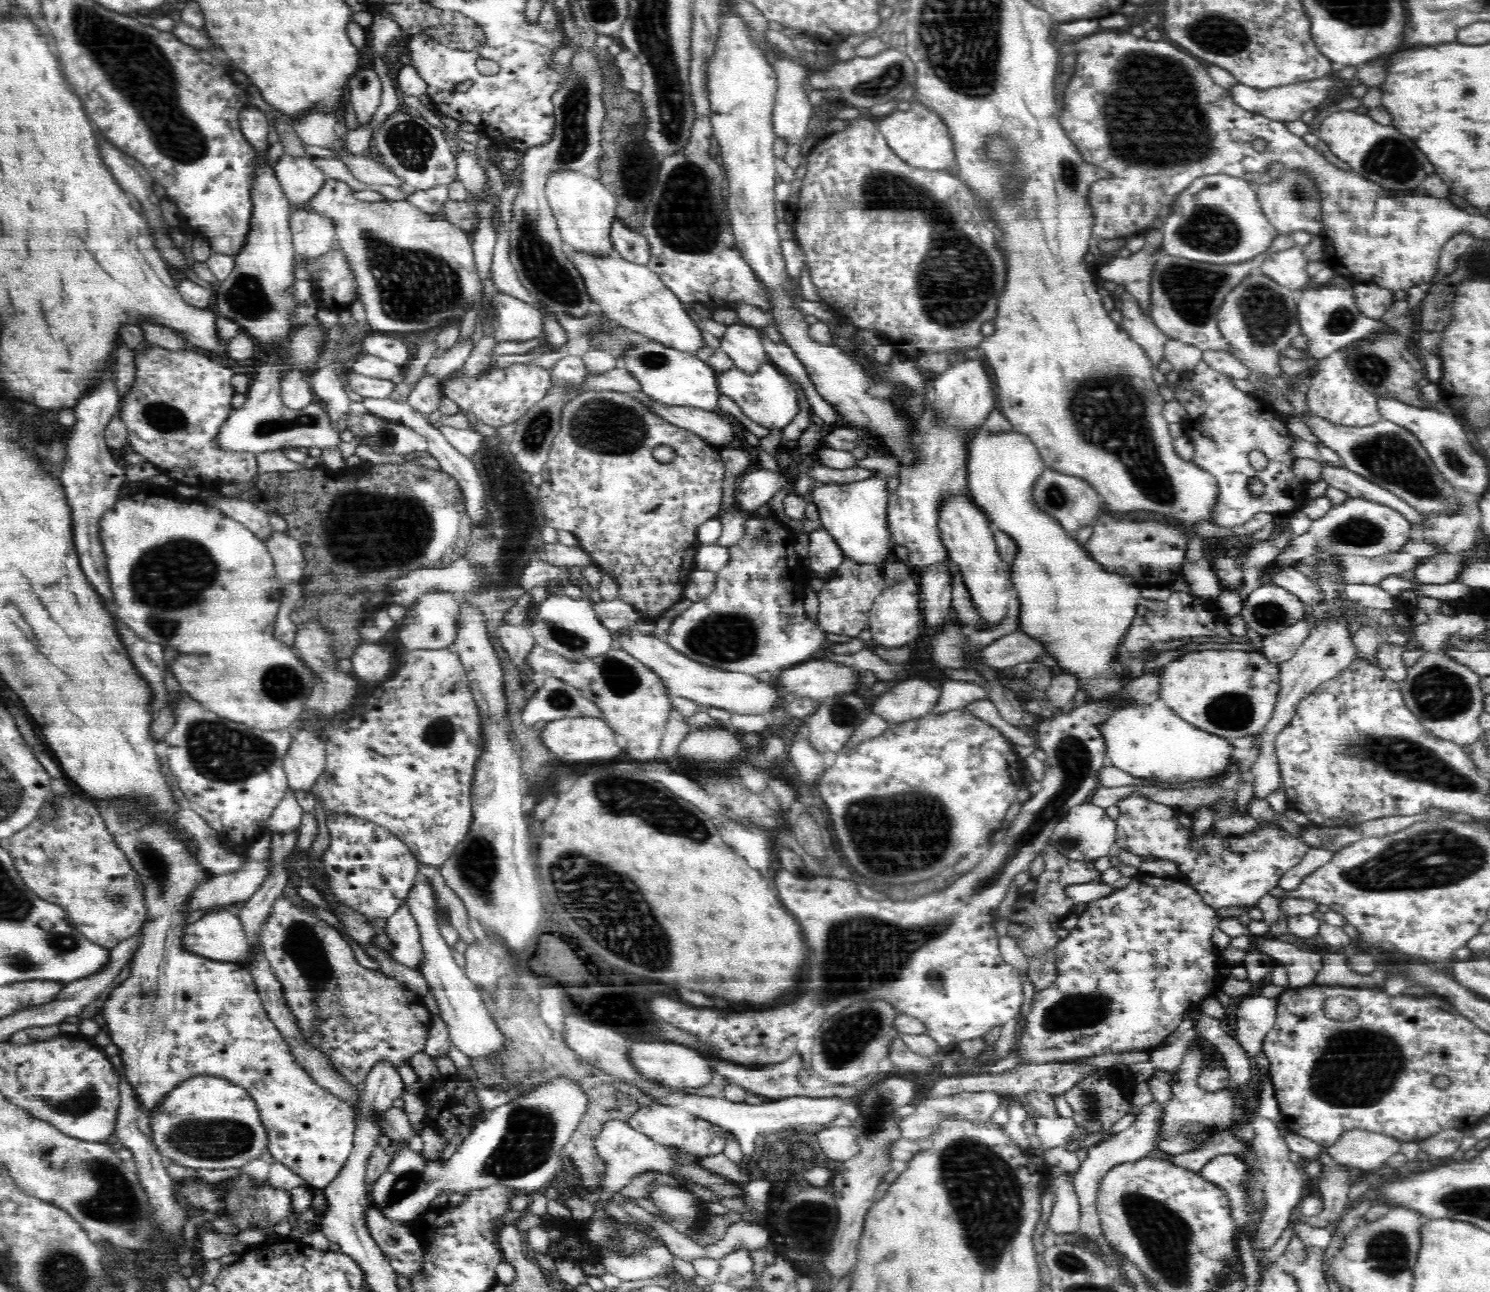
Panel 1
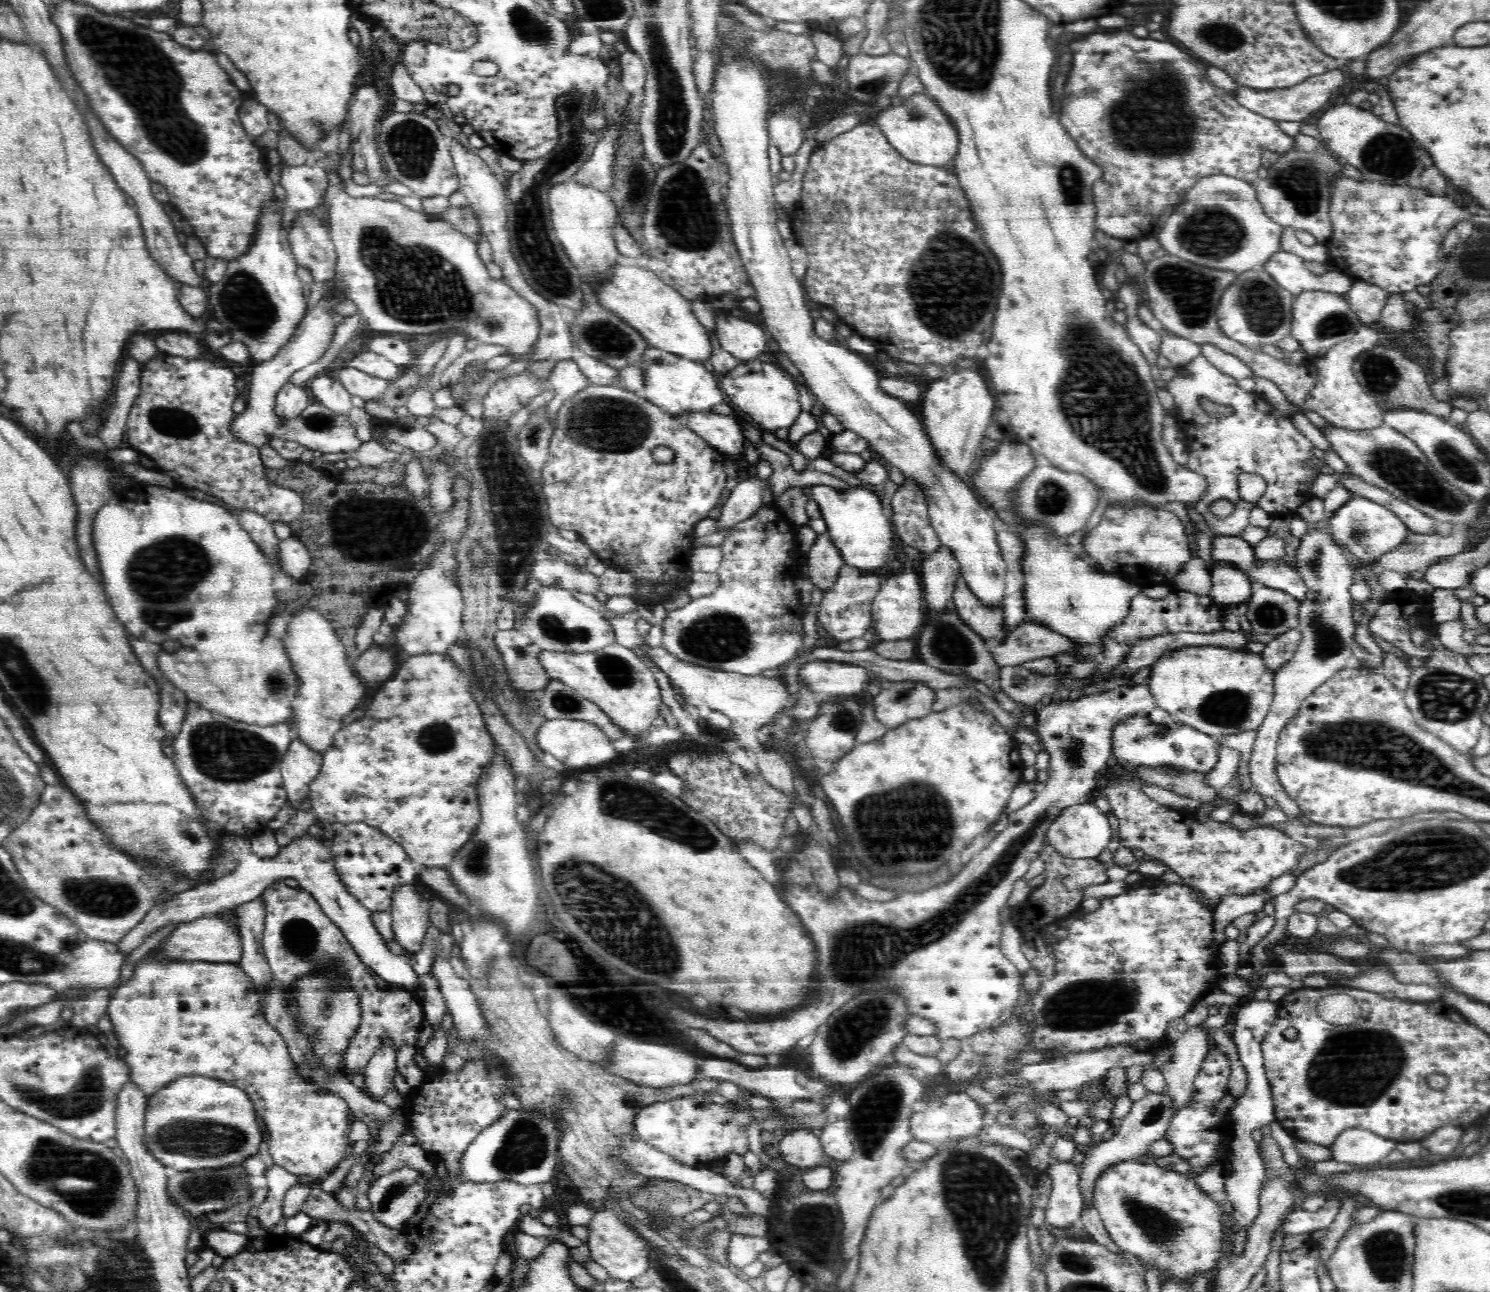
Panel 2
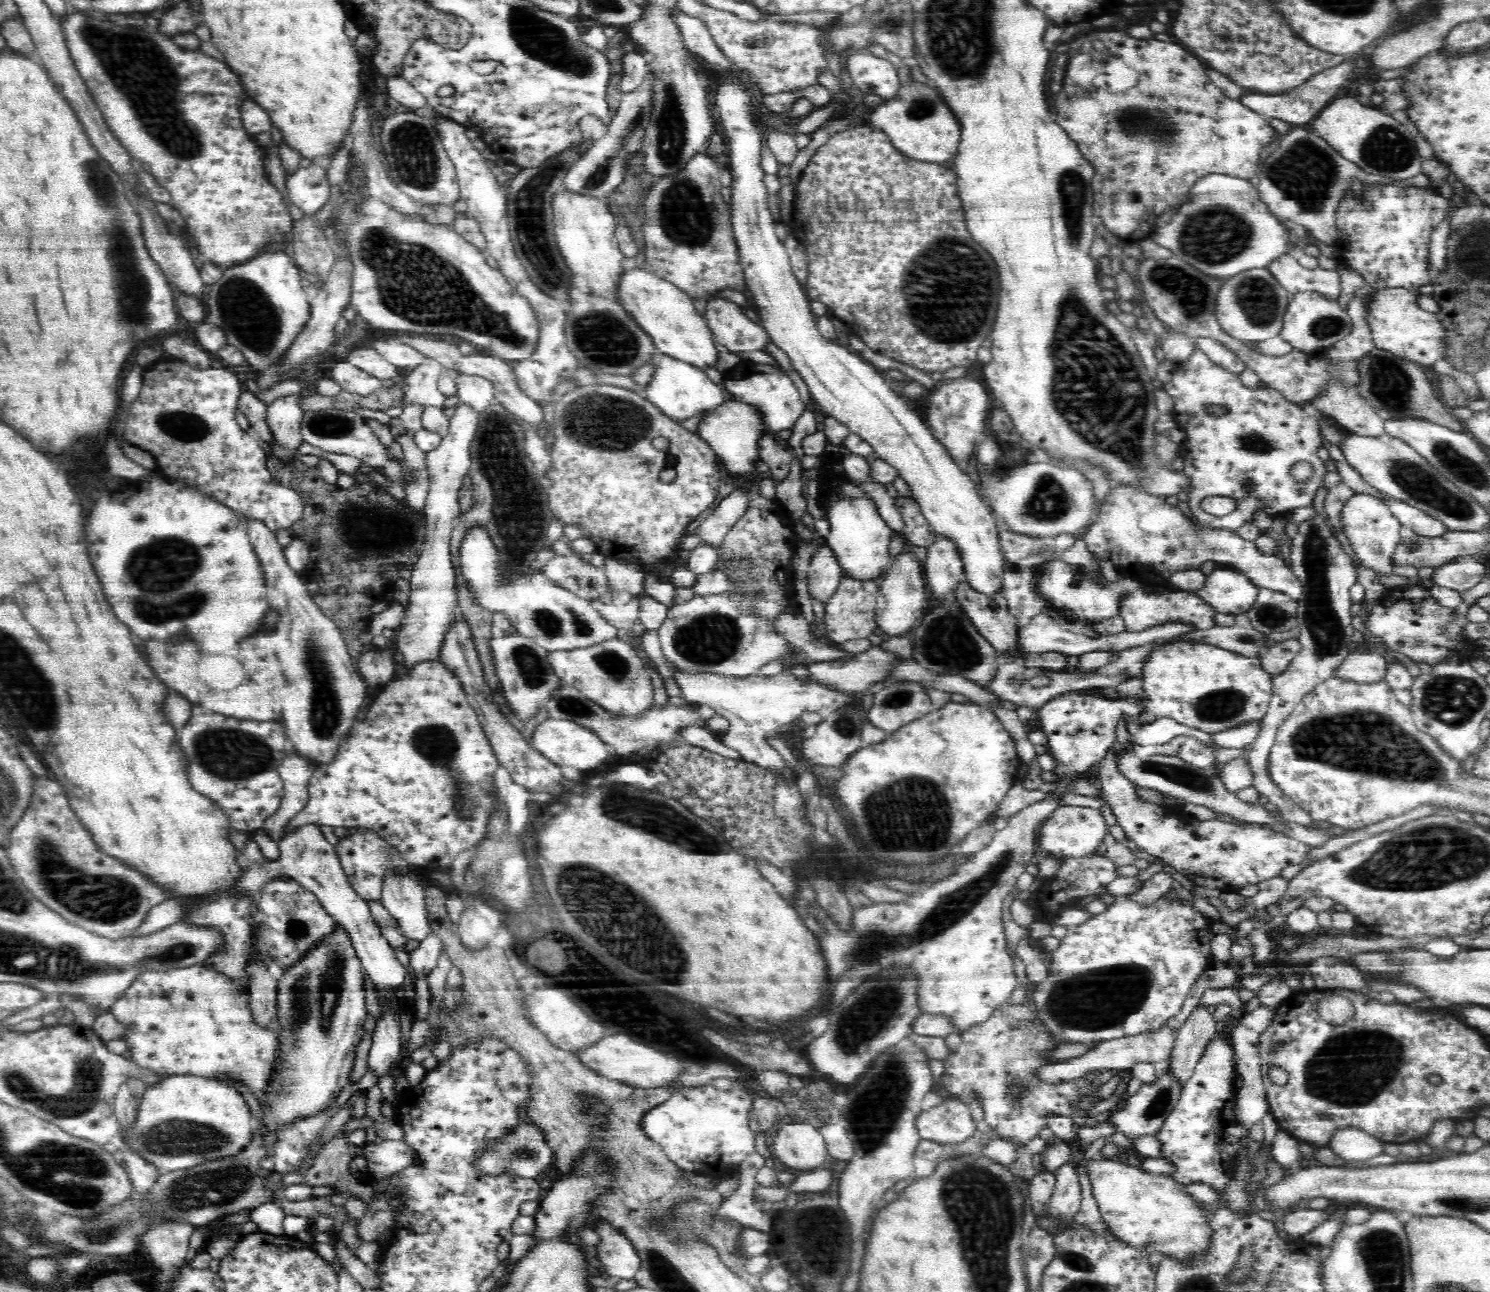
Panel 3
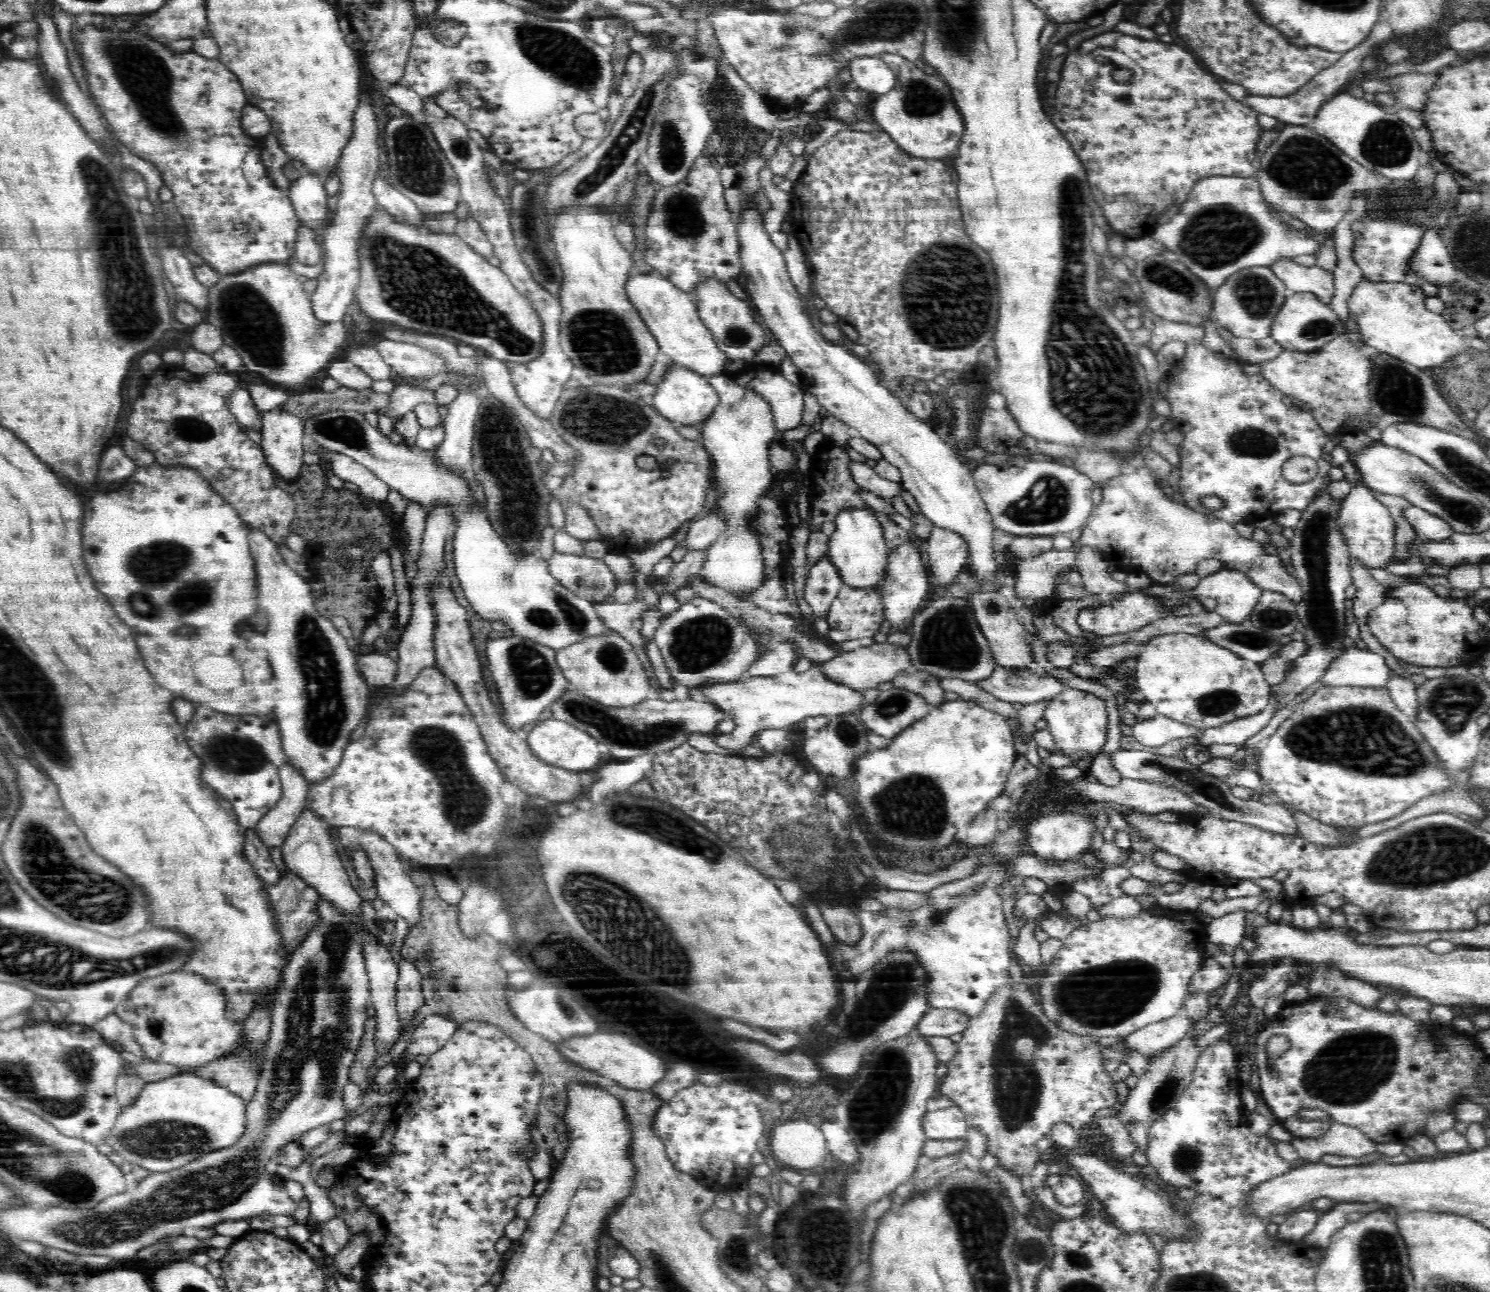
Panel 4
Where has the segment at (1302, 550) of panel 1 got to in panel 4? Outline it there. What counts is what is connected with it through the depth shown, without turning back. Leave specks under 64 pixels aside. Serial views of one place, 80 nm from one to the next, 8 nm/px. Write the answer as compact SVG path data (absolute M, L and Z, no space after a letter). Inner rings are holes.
M1352 487L1340 509L1341 532L1347 540L1351 556L1359 558L1361 564L1370 568L1386 568L1393 560L1394 524L1392 510L1374 497L1370 488Z

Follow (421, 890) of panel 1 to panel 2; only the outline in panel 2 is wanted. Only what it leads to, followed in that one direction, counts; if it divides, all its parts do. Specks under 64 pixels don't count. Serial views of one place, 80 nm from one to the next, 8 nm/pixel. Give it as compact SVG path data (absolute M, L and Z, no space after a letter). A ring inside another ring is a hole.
M440 949L435 954L430 973L440 984L440 992L458 1035L462 1039L479 1039L487 1035L487 1024L484 1022L484 1016L480 1014L467 979L456 974Z

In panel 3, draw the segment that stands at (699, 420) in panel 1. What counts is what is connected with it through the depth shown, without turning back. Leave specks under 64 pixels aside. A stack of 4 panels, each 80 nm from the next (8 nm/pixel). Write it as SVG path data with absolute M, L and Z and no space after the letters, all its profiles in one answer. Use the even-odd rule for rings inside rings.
M728 398L726 402L722 402L713 412L718 416L708 416L704 414L702 420L698 424L697 433L710 445L716 457L724 460L724 468L728 470L728 474L736 474L736 476L750 476L754 472L754 460L758 460L758 438L761 434L765 434L767 428L762 422L759 410L751 404L744 404L735 398Z

